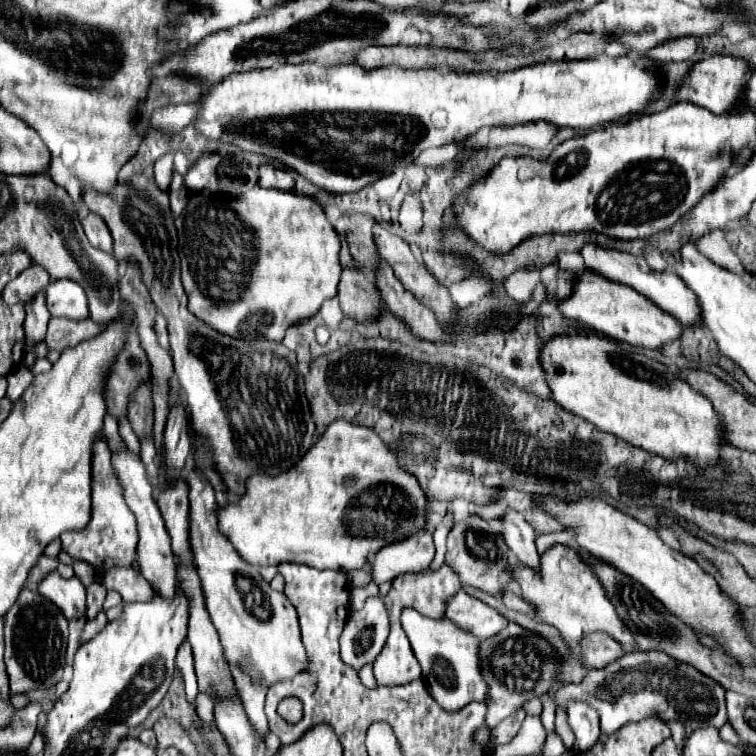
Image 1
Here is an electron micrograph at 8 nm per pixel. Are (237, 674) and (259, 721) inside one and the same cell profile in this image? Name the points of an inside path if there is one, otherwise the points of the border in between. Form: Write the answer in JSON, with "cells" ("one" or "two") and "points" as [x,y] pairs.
{"cells":"one","points":[[256,698]]}

